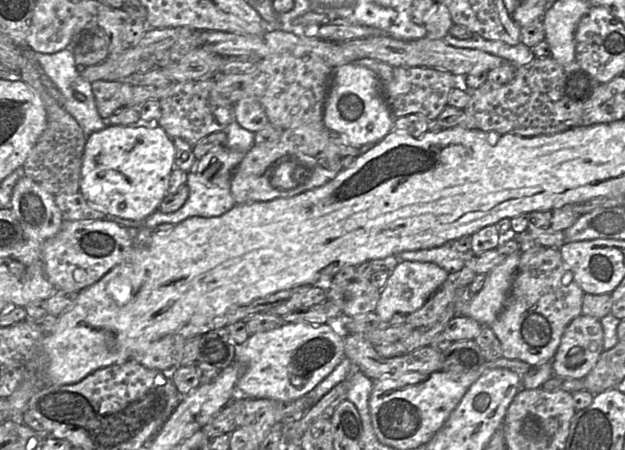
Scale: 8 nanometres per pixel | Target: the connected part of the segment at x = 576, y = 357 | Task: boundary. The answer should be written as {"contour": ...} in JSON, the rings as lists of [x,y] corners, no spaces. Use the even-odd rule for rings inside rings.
{"contour":[[[584,314],[565,328],[553,358],[554,376],[560,379],[583,379],[596,365],[604,351],[601,321]]]}

